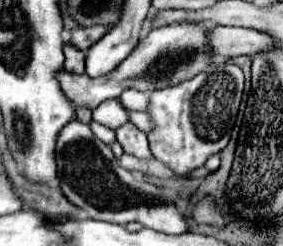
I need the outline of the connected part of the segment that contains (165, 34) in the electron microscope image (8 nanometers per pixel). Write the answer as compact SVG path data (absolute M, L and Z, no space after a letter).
M177 23L177 25L153 29L145 39L139 41L139 45L131 51L131 55L117 69L97 79L85 73L75 75L75 73L67 73L65 69L61 69L57 75L61 91L75 107L87 107L93 111L105 99L117 99L129 87L135 87L139 91L155 91L155 89L177 85L189 77L195 77L209 63L215 61L215 55L209 53L209 45L207 45L205 27L209 25L213 23Z

